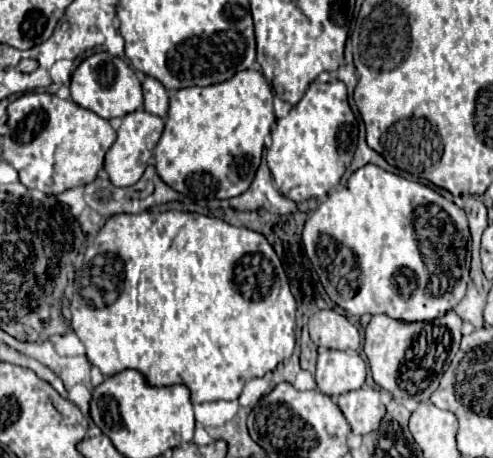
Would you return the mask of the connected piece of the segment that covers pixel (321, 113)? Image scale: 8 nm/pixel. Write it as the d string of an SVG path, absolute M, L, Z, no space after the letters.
M342 81L310 83L308 91L290 113L276 121L272 129L272 145L266 151L266 161L278 191L300 203L310 197L324 197L336 187L352 161L358 139L358 121L350 111L346 99L346 85Z

